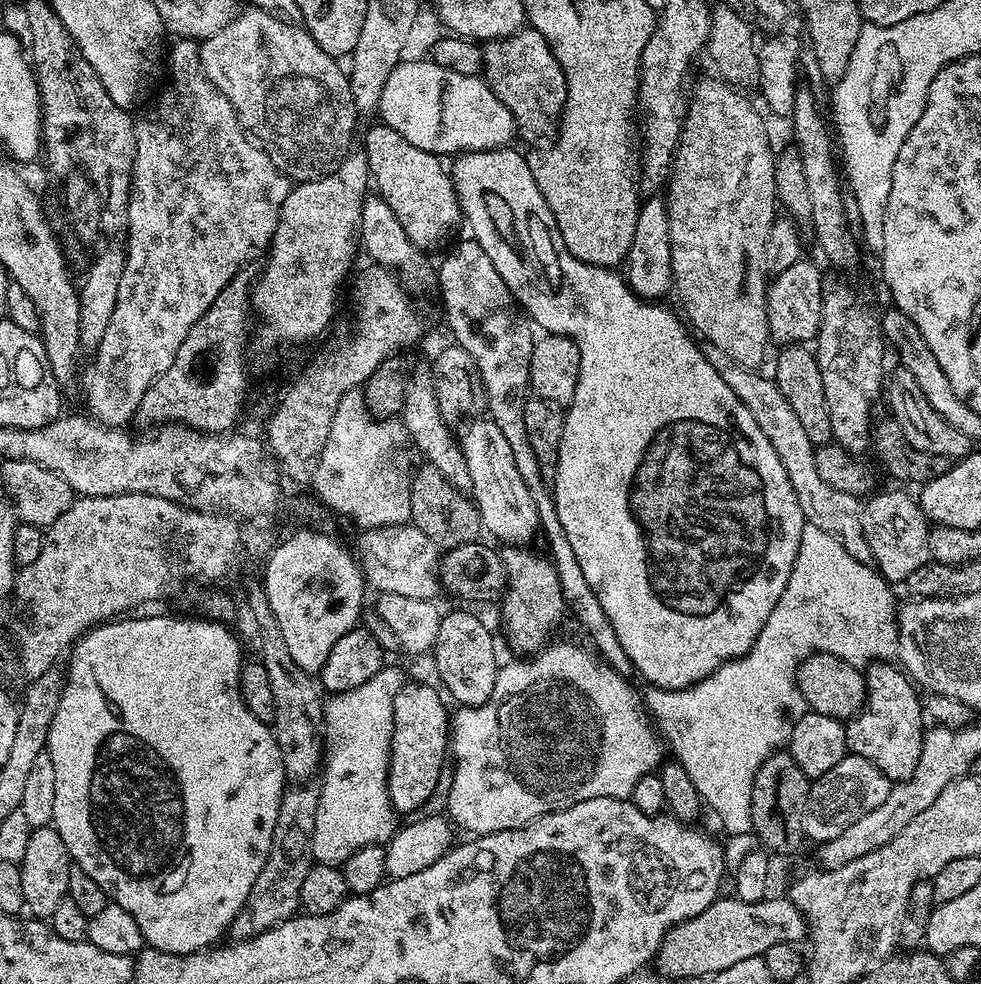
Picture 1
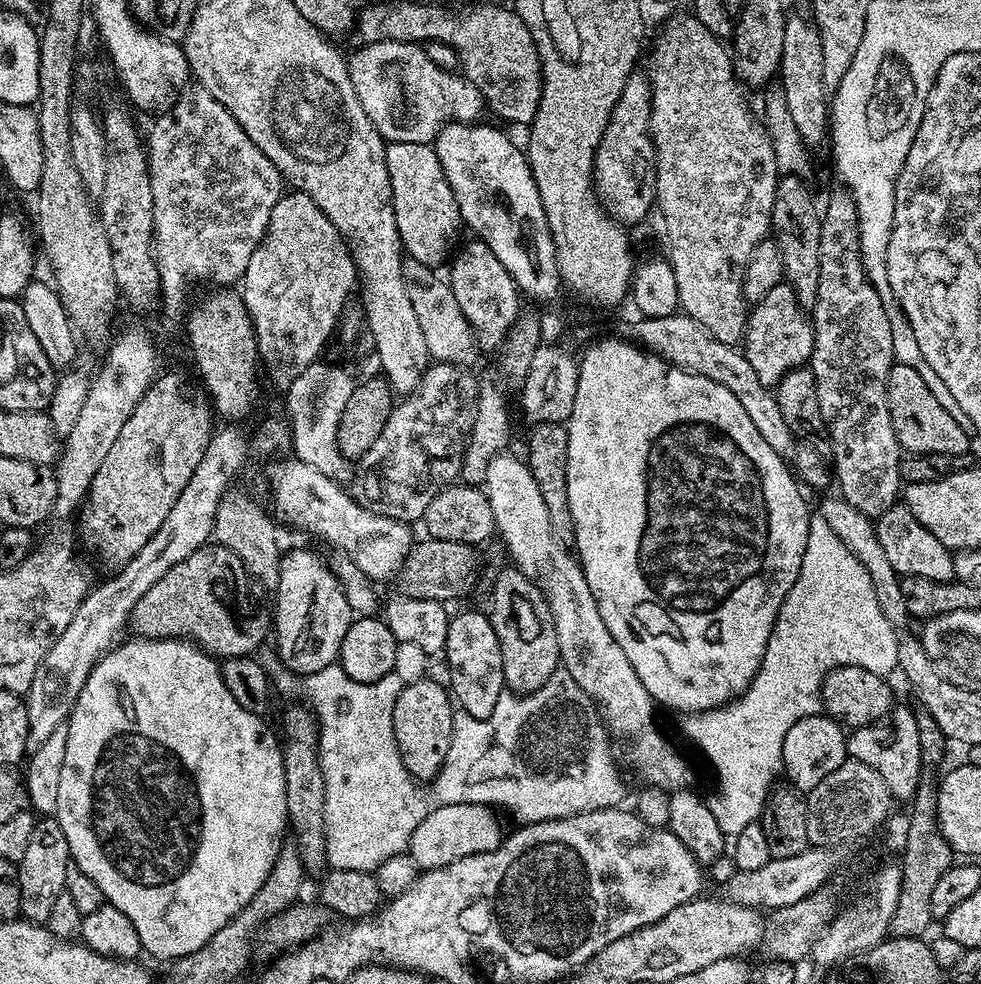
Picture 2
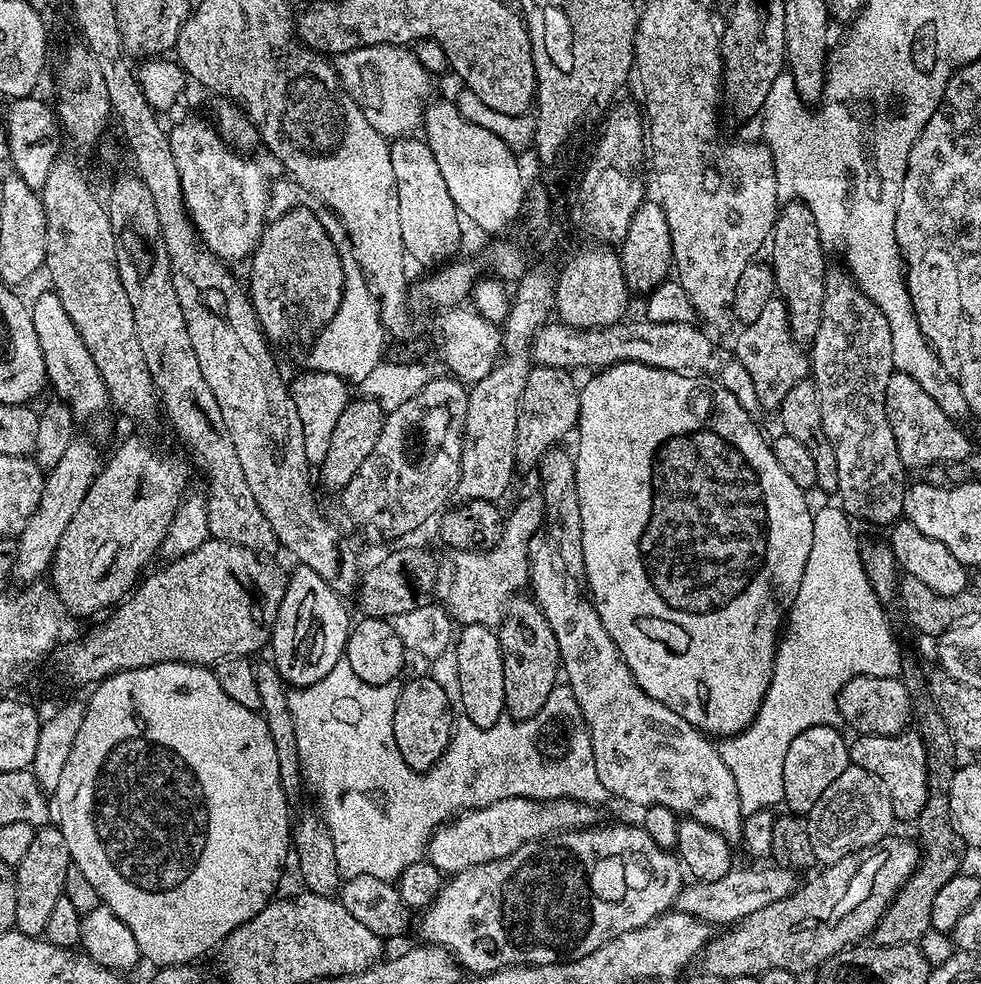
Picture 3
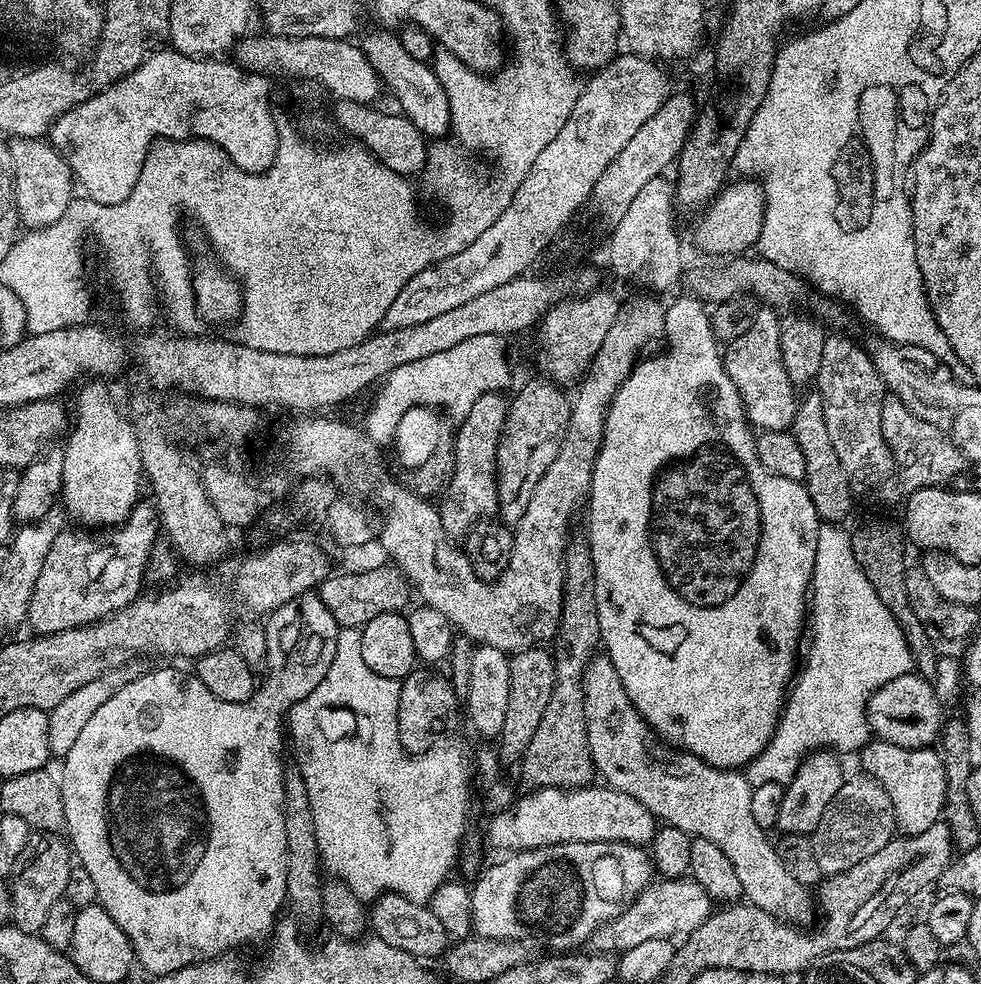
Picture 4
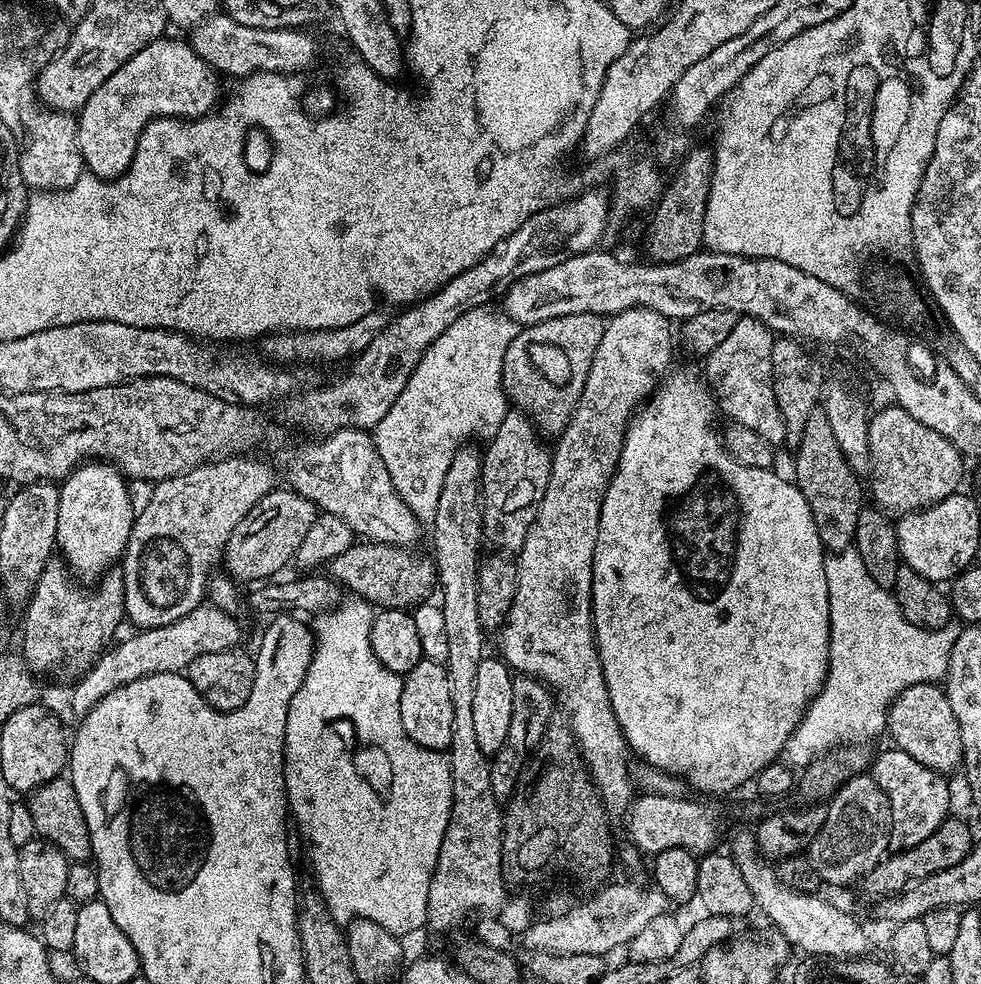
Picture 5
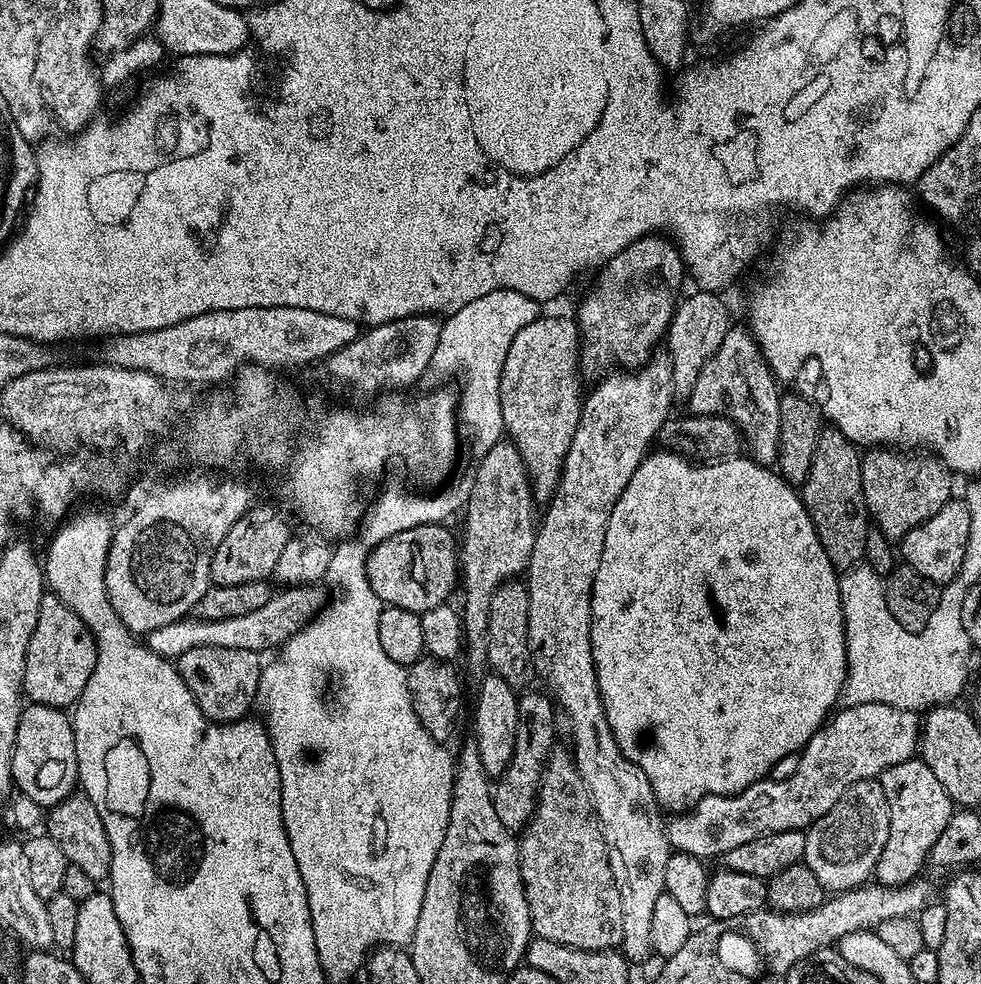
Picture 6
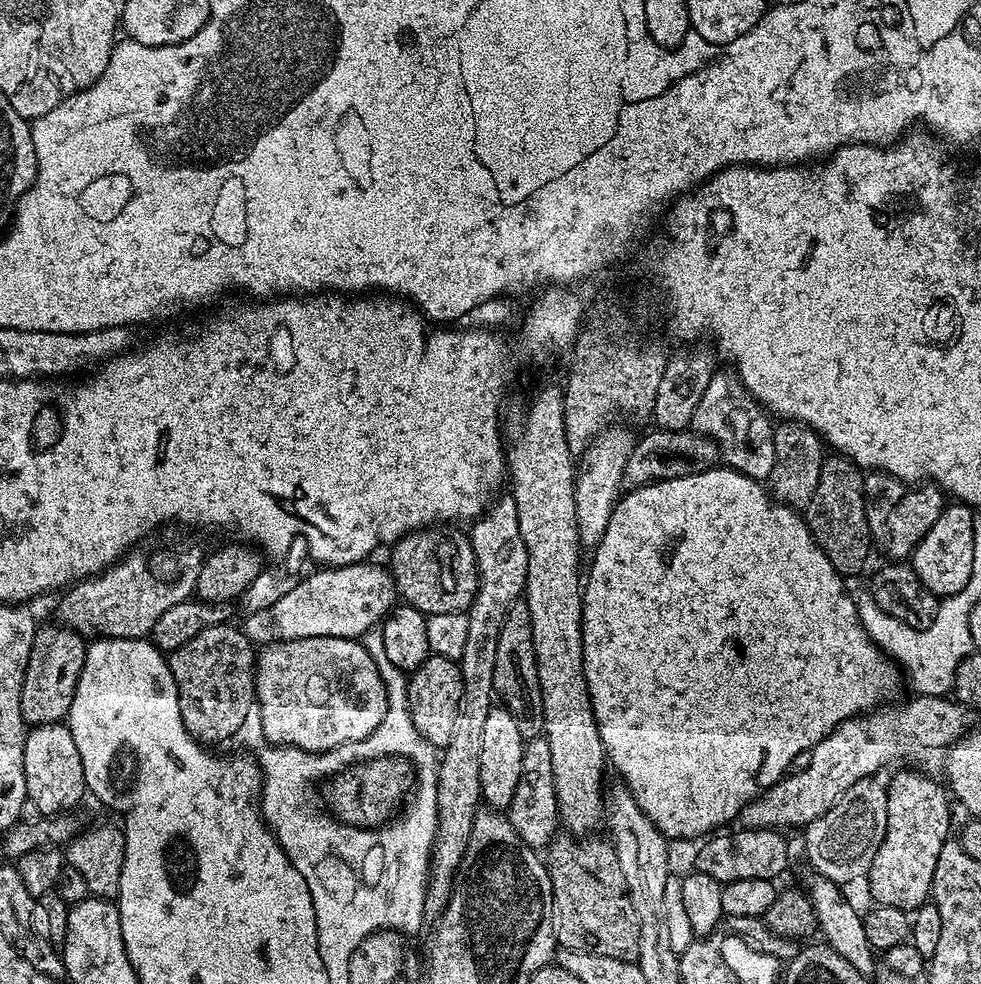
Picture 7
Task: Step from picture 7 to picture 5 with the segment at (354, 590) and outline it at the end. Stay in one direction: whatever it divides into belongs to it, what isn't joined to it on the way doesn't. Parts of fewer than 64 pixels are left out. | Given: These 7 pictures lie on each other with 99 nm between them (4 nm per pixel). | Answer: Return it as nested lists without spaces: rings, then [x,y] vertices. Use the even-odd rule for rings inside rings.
[[[210,602],[199,604],[190,614],[170,622],[166,626],[157,628],[141,628],[133,631],[133,636],[128,636],[124,641],[113,643],[104,653],[96,659],[91,668],[75,681],[72,688],[72,697],[69,698],[68,704],[72,707],[72,712],[76,718],[82,718],[95,706],[106,694],[122,686],[134,682],[138,678],[146,678],[155,672],[178,672],[183,673],[194,662],[194,658],[202,658],[202,654],[218,654],[218,650],[237,647],[241,642],[240,628],[237,617],[228,616],[222,610],[215,608]]]

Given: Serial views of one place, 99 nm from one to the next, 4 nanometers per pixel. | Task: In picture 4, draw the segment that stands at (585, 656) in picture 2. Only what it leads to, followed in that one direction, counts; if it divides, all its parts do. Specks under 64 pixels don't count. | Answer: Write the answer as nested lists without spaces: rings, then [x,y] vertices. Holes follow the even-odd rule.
[[[597,654],[593,656],[588,669],[584,672],[584,709],[586,710],[586,718],[588,719],[588,745],[590,746],[590,754],[592,761],[596,767],[599,779],[603,781],[609,788],[617,788],[622,794],[630,794],[630,798],[638,798],[638,802],[642,806],[646,806],[650,810],[652,816],[656,817],[657,821],[664,824],[672,824],[678,830],[682,830],[686,835],[693,838],[701,836],[710,842],[714,842],[714,846],[719,846],[723,852],[726,853],[726,858],[730,858],[730,863],[734,866],[734,871],[738,874],[738,882],[742,882],[742,896],[747,903],[758,906],[762,910],[766,910],[770,914],[774,914],[779,920],[787,920],[793,926],[808,926],[812,920],[812,908],[814,912],[814,896],[812,896],[805,885],[799,884],[797,880],[786,870],[786,866],[782,866],[782,858],[778,858],[776,853],[775,843],[770,839],[768,841],[769,833],[758,826],[754,822],[753,811],[751,810],[751,794],[753,785],[749,784],[748,777],[743,771],[733,770],[730,768],[715,768],[710,766],[702,758],[698,758],[694,754],[683,751],[667,742],[665,742],[652,727],[642,718],[642,714],[637,710],[630,698],[626,694],[626,690],[622,686],[622,678],[618,678],[618,670],[614,670],[614,662],[610,662],[607,654]]]

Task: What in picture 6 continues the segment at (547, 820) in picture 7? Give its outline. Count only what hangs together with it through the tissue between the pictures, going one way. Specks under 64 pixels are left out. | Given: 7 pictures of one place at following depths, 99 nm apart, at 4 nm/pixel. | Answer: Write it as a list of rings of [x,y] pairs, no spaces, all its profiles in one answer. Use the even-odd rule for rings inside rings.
[[[525,691],[518,699],[518,730],[514,734],[514,754],[510,754],[510,766],[506,766],[506,770],[500,773],[492,790],[492,801],[494,810],[498,813],[498,819],[502,822],[502,826],[513,830],[527,828],[528,821],[532,819],[536,809],[536,793],[540,790],[540,779],[544,774],[544,763],[548,761],[552,749],[558,744],[558,740],[556,740],[557,705],[551,695],[543,696],[540,692],[532,691]]]

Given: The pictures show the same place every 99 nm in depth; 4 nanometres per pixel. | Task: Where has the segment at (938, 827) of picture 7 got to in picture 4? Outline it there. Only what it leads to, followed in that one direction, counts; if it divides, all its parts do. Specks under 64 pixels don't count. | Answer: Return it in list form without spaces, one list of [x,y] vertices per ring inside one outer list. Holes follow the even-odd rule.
[[[872,738],[860,749],[858,759],[864,767],[861,768],[863,775],[871,776],[883,786],[886,794],[890,794],[897,833],[922,834],[922,830],[930,830],[930,826],[941,823],[945,815],[947,778],[943,758],[935,747],[907,748]]]

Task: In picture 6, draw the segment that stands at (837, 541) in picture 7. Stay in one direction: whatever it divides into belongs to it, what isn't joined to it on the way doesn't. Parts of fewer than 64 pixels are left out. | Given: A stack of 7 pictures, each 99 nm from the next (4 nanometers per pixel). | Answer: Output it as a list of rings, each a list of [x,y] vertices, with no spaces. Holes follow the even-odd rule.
[[[831,426],[821,427],[810,462],[810,474],[802,485],[804,508],[826,550],[826,558],[838,570],[856,567],[865,559],[866,538],[870,529],[868,507],[862,494],[861,449],[846,434]]]

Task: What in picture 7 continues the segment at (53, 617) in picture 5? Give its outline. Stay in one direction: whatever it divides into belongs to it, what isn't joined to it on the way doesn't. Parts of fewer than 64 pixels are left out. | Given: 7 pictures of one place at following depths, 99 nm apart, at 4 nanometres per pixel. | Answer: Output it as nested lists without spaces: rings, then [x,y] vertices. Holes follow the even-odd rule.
[[[52,622],[49,628],[37,627],[34,646],[26,662],[26,678],[22,682],[22,718],[25,725],[58,724],[67,717],[82,674],[85,647],[85,637],[72,628],[56,622]]]

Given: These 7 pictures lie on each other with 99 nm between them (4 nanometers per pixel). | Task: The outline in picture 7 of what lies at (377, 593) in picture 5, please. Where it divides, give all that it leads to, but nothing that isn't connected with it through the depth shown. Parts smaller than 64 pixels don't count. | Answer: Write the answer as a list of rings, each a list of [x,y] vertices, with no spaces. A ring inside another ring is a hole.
[[[429,526],[423,530],[413,530],[408,535],[397,540],[395,544],[391,545],[390,552],[392,552],[392,564],[390,563],[390,571],[392,573],[392,580],[396,583],[396,591],[402,597],[403,603],[409,604],[412,608],[416,608],[419,612],[424,613],[425,616],[433,616],[434,614],[450,614],[451,612],[467,613],[468,607],[472,605],[472,597],[474,595],[474,561],[472,558],[472,542],[467,535],[464,536],[460,532],[440,532],[444,530],[437,530],[435,527]]]

